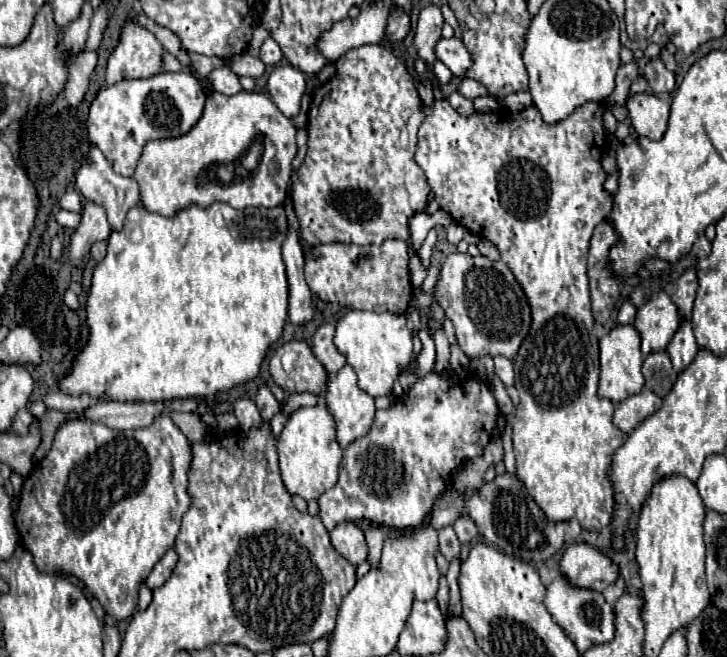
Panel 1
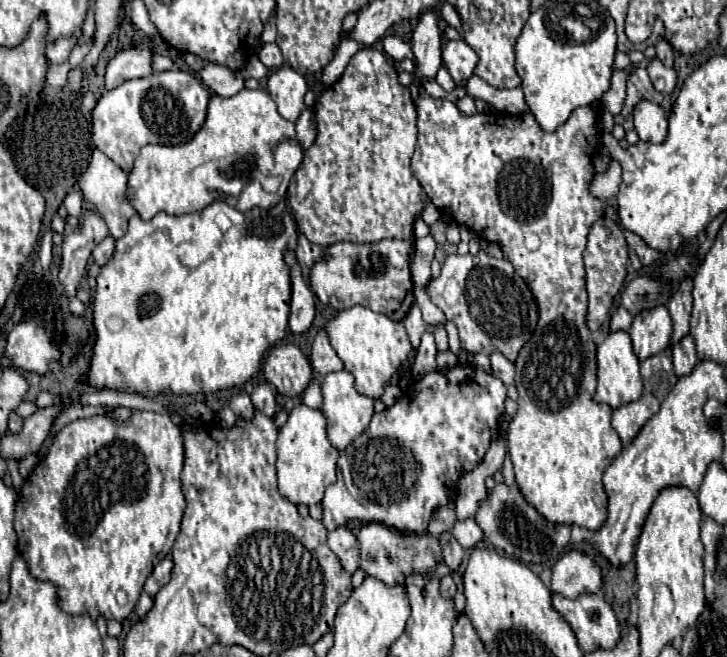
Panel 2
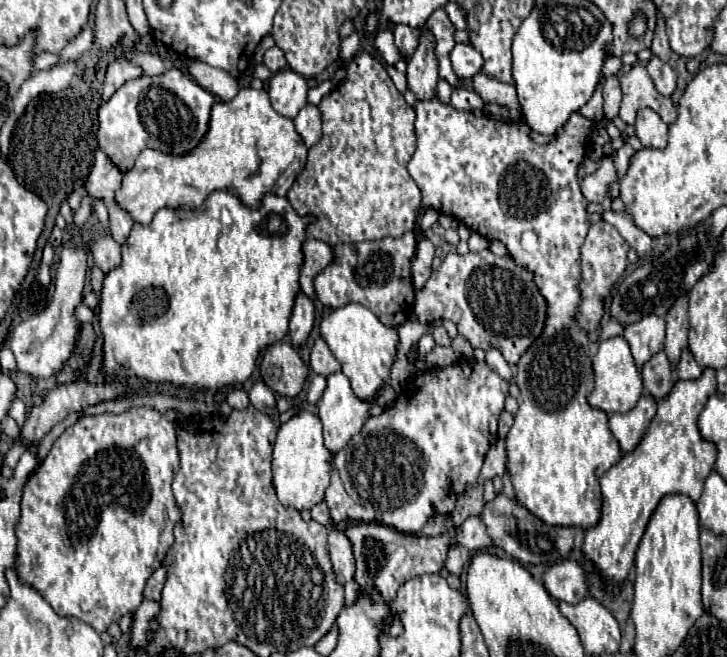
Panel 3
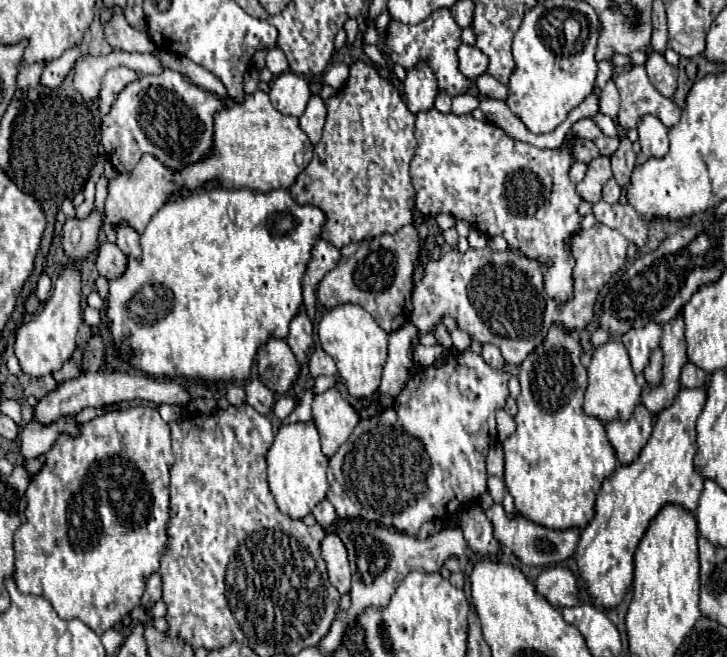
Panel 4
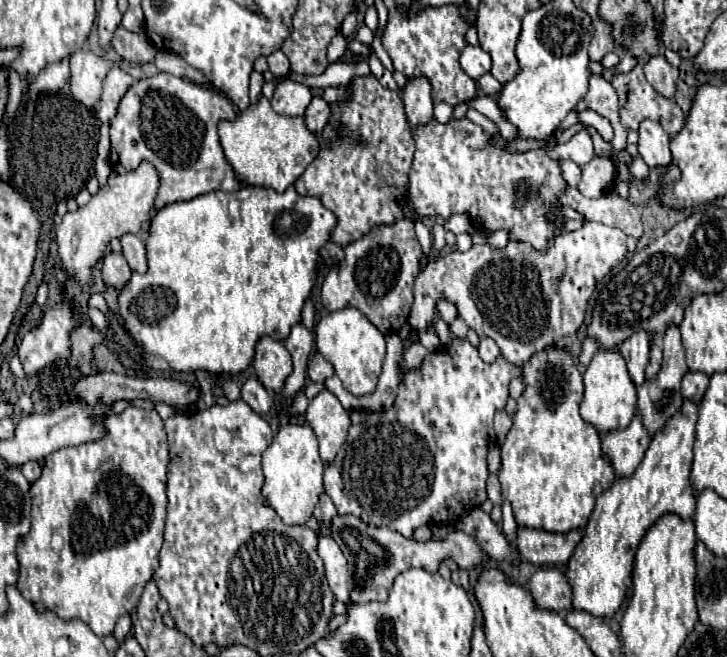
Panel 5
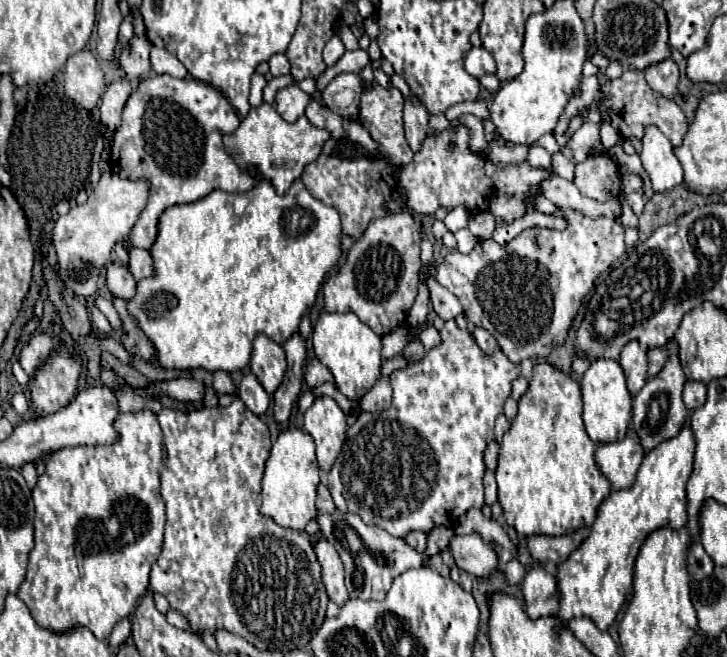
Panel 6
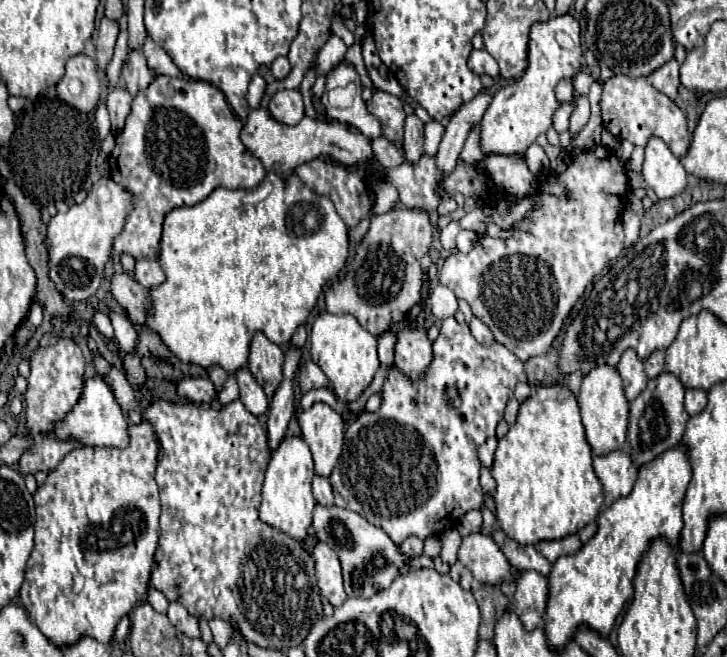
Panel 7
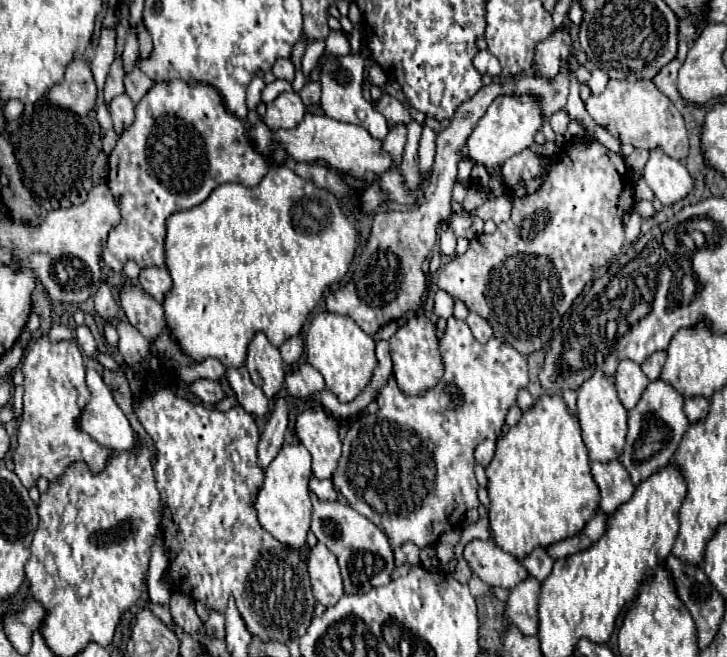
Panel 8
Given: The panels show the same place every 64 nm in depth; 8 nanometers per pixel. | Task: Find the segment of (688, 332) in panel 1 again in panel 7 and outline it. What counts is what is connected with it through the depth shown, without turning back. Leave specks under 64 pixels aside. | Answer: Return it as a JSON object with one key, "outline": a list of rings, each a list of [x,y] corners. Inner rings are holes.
{"outline":[[[688,388],[686,398],[684,398],[684,406],[690,416],[702,412],[706,408],[706,392],[698,390],[698,388]]]}

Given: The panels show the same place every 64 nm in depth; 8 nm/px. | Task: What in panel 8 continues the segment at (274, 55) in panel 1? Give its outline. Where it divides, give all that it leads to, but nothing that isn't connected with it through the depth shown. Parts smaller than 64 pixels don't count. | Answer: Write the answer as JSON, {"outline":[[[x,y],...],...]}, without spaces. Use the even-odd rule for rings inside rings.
{"outline":[[[288,58],[276,60],[276,64],[272,66],[272,72],[274,72],[274,76],[280,78],[280,80],[288,80],[288,82],[294,80],[294,64],[292,64]]]}

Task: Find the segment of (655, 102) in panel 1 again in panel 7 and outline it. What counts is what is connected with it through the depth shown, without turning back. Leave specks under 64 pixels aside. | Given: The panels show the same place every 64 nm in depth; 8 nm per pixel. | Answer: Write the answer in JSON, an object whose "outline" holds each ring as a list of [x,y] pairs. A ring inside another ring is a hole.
{"outline":[[[652,136],[646,144],[642,174],[658,198],[672,198],[686,186],[688,174],[664,140]]]}

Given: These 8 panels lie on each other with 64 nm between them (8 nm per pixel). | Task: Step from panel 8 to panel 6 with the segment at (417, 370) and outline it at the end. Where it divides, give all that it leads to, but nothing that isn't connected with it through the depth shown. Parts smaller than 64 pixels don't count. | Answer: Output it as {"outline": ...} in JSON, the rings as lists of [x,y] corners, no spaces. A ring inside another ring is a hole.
{"outline":[[[414,338],[414,340],[410,340],[408,346],[404,348],[404,354],[406,354],[412,362],[418,362],[418,360],[422,360],[422,358],[426,356],[426,348],[422,346],[422,342],[420,342],[418,338]]]}

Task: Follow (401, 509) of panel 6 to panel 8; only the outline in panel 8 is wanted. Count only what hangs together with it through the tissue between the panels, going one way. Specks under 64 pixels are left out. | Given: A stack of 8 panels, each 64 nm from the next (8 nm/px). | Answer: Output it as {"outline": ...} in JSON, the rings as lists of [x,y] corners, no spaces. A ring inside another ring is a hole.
{"outline":[[[448,318],[448,326],[444,330],[444,336],[440,338],[438,342],[438,348],[440,348],[440,356],[442,356],[442,364],[444,364],[444,374],[442,378],[438,380],[438,384],[424,392],[424,394],[418,394],[418,396],[410,396],[410,394],[404,394],[398,384],[396,384],[396,378],[390,376],[388,382],[384,384],[384,388],[378,392],[378,406],[380,410],[372,416],[372,414],[364,414],[360,416],[352,428],[346,432],[346,438],[344,438],[344,448],[342,448],[342,456],[338,460],[338,468],[334,472],[334,488],[346,498],[346,502],[356,510],[360,512],[362,516],[366,516],[368,520],[372,520],[390,540],[390,546],[392,548],[398,548],[402,546],[404,542],[414,542],[418,544],[420,548],[424,548],[426,544],[436,544],[440,534],[444,534],[446,530],[454,528],[466,514],[466,510],[470,508],[478,508],[480,506],[480,500],[478,500],[478,482],[476,482],[476,476],[474,476],[474,448],[480,444],[486,438],[491,438],[497,441],[502,436],[502,424],[504,424],[504,416],[508,412],[510,406],[516,404],[516,394],[520,388],[528,386],[528,368],[526,368],[526,358],[522,354],[518,354],[512,346],[496,340],[496,338],[490,338],[486,344],[480,344],[478,340],[474,340],[468,324],[464,320],[458,320],[458,318]]]}

